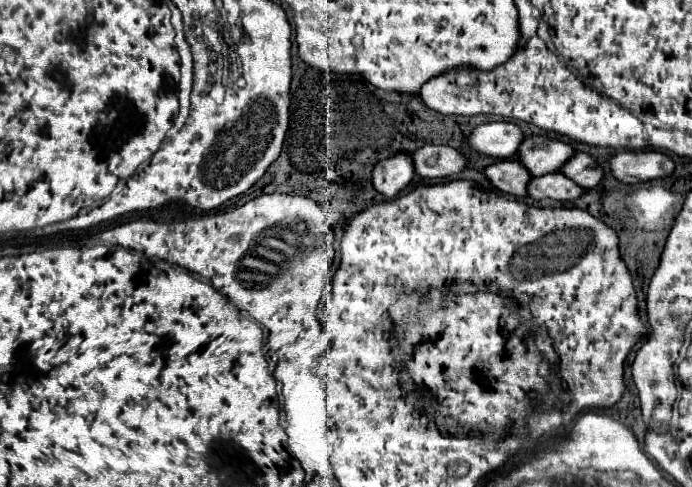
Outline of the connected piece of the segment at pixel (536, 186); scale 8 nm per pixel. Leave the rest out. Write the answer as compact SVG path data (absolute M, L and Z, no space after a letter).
M562 172L544 174L540 178L534 178L528 186L528 196L540 200L540 198L554 198L554 200L576 200L586 192L586 188L578 186L570 178L566 178Z

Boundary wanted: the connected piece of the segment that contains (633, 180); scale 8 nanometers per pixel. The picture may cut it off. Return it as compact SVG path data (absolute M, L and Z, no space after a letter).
M660 150L618 152L608 164L610 172L624 184L640 184L656 178L666 178L674 172L676 164Z

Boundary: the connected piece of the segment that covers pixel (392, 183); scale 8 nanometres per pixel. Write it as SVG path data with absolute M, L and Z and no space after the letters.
M398 152L386 160L380 160L372 172L374 188L384 198L394 198L414 176L414 160L410 152Z

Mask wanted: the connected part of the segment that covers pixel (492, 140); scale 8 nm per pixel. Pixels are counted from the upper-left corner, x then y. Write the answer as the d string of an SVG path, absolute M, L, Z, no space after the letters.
M496 120L496 122L478 126L468 140L472 148L482 154L488 154L494 158L510 158L518 152L524 140L524 132L520 126L512 122Z

